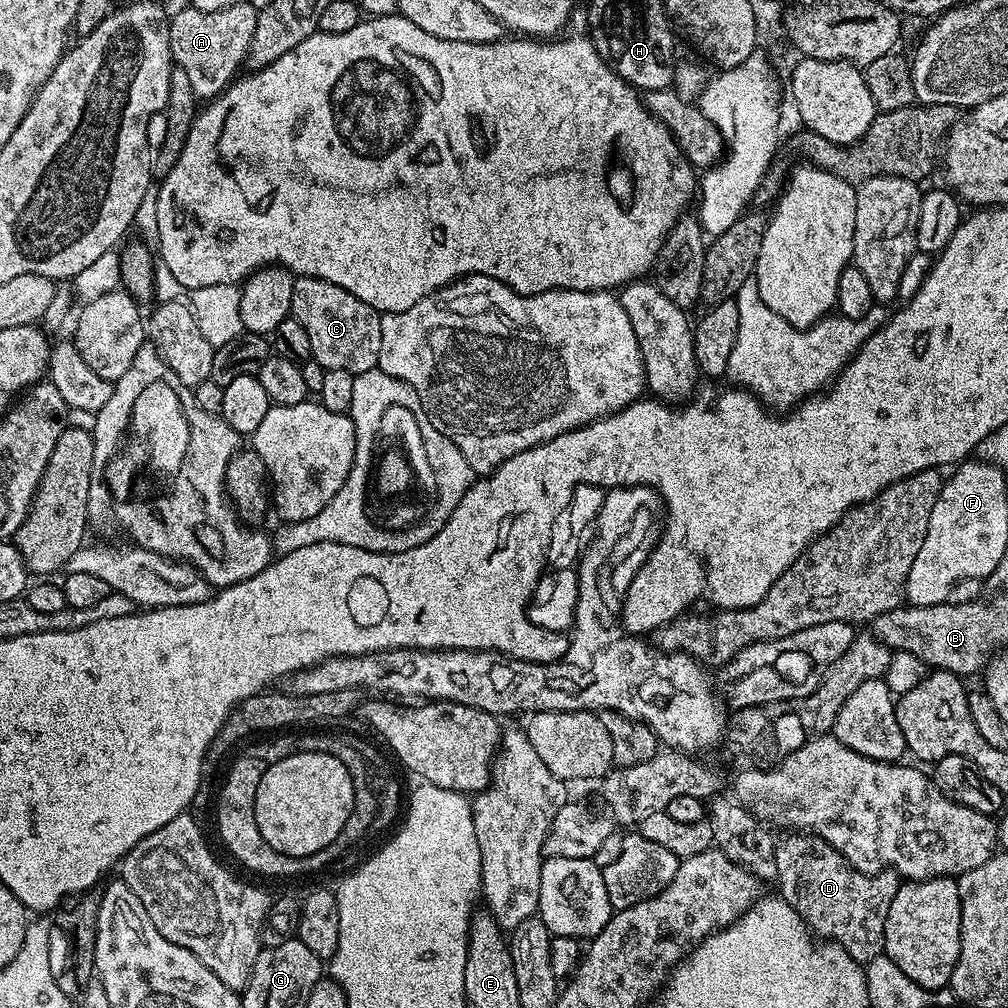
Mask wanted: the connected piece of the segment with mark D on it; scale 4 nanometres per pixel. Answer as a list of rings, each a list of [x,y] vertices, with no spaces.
[[[792,830],[785,836],[788,836],[785,840],[780,838],[776,842],[776,880],[780,884],[778,892],[786,903],[794,906],[794,910],[808,925],[808,931],[821,941],[842,946],[842,950],[846,950],[846,954],[850,954],[850,958],[854,958],[859,964],[866,965],[876,955],[883,953],[886,914],[890,914],[890,902],[894,902],[894,894],[898,894],[901,877],[891,870],[871,874],[860,872],[849,866],[842,854],[834,850],[834,846],[811,832]]]

